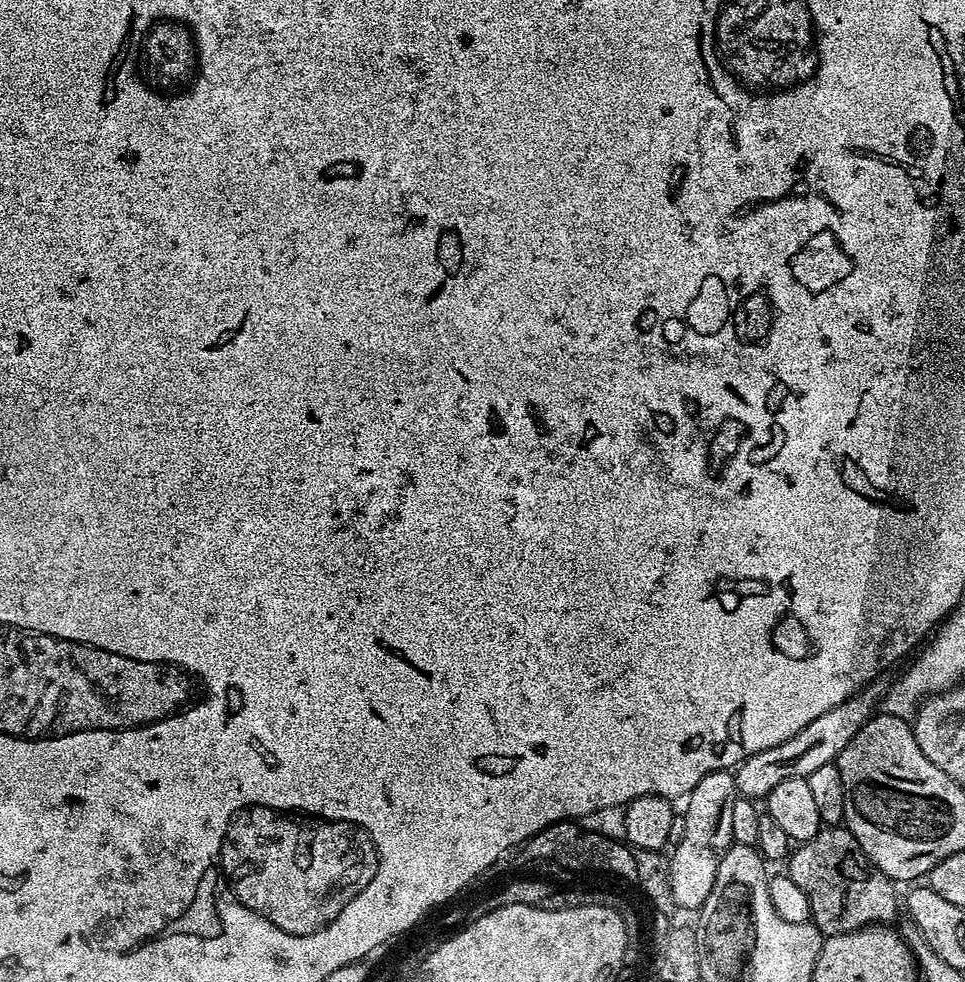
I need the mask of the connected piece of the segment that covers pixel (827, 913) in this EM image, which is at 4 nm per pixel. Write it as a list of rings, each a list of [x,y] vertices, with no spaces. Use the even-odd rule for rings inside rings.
[[[824,826],[814,838],[803,841],[800,848],[791,853],[786,861],[786,874],[798,886],[802,886],[802,894],[810,900],[812,911],[811,923],[815,924],[825,937],[857,932],[860,928],[869,926],[884,926],[895,921],[896,916],[896,888],[877,864],[873,864],[870,857],[862,850],[862,846],[854,838],[854,834],[844,826]]]

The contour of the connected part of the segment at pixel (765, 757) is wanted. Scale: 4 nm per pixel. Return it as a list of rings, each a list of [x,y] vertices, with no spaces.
[[[822,714],[821,717],[814,719],[805,727],[788,738],[786,742],[779,743],[778,746],[771,747],[746,758],[735,769],[736,790],[741,797],[753,802],[766,798],[770,790],[774,790],[779,783],[792,777],[807,778],[814,770],[826,764],[831,764],[835,760],[828,756],[828,716]]]

